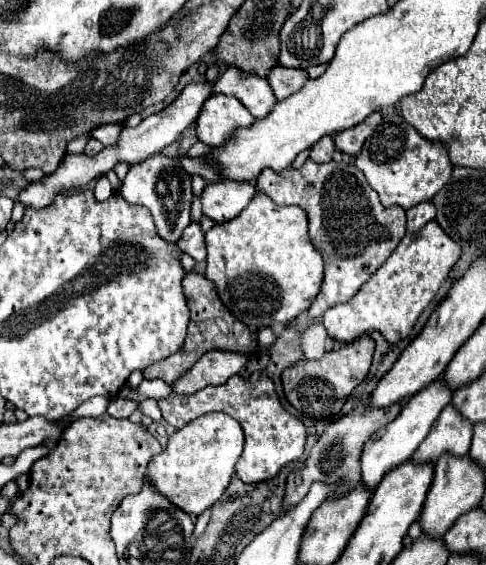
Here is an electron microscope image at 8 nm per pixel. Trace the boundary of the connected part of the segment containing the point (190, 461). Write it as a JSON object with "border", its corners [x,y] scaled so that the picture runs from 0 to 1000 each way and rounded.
{"border":[[[434,729],[389,747],[348,775],[344,793],[311,811],[302,846],[323,874],[348,881],[368,903],[409,913],[467,867],[475,842],[484,839],[484,821],[500,800],[500,786],[496,750],[459,729]]]}

